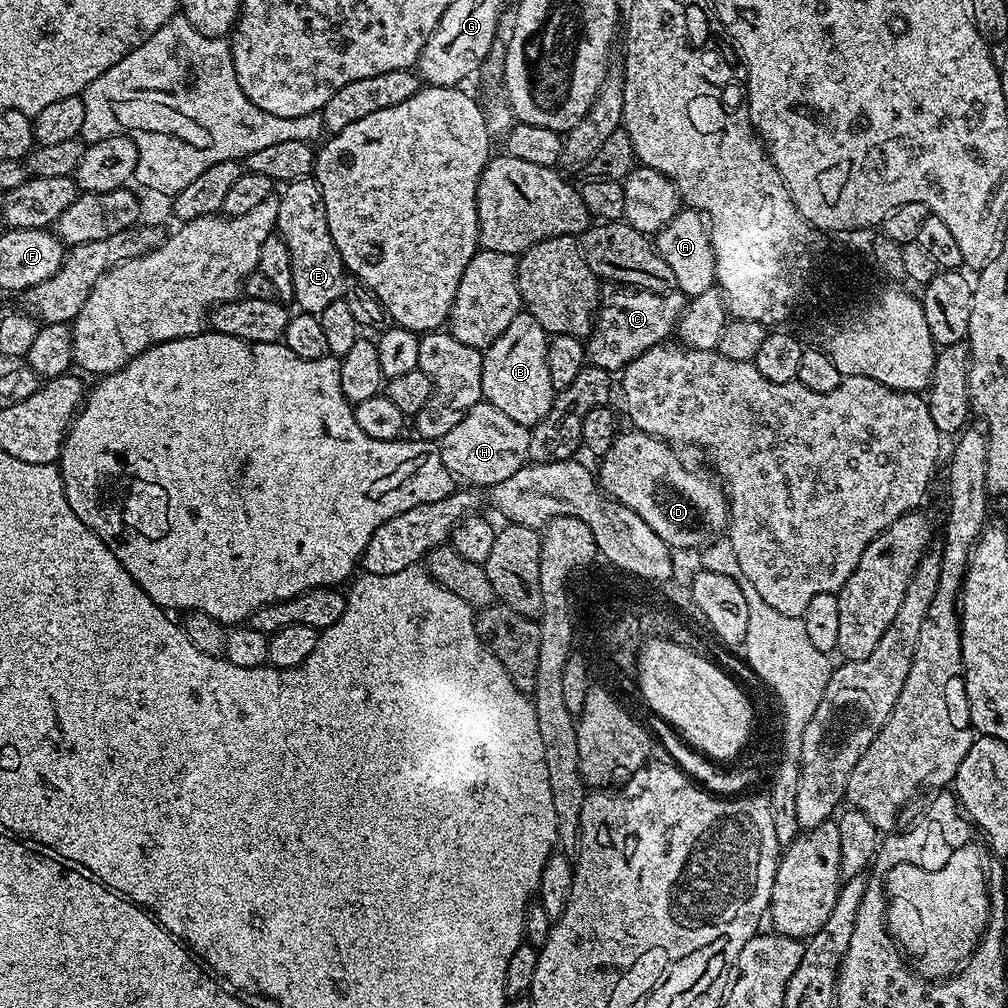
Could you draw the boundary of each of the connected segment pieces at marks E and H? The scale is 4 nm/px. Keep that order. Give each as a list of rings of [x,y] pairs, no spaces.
[[[315,179],[289,180],[283,185],[284,193],[278,196],[278,214],[275,231],[286,242],[290,254],[290,270],[294,274],[295,307],[302,312],[319,314],[330,302],[341,299],[346,283],[346,269],[330,238],[330,226],[326,222],[326,202],[322,202],[322,190]]]
[[[481,402],[464,415],[462,422],[458,422],[450,434],[441,438],[438,447],[446,470],[457,481],[465,480],[468,486],[491,486],[506,482],[510,474],[518,474],[518,470],[529,463],[530,428],[529,425],[514,422],[514,418],[502,414],[502,410],[492,404]]]

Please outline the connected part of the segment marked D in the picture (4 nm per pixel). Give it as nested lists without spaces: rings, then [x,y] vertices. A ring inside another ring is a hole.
[[[627,431],[617,435],[610,450],[599,461],[598,484],[604,495],[630,506],[630,510],[634,510],[646,522],[646,526],[650,526],[650,530],[654,530],[654,534],[658,534],[658,538],[662,538],[673,550],[700,550],[713,540],[723,537],[728,526],[728,498],[724,495],[723,487],[711,475],[699,476],[691,472],[676,457],[677,449],[673,445],[659,440],[657,436],[648,436],[645,432]]]

